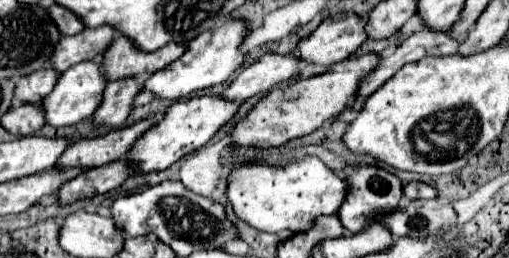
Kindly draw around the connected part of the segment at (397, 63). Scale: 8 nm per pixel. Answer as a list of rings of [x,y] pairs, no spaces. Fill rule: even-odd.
[[[423,29],[419,33],[413,33],[395,49],[393,55],[385,57],[377,65],[377,69],[361,81],[353,109],[359,109],[363,105],[363,99],[367,95],[371,95],[373,91],[377,91],[405,63],[415,63],[415,61],[423,59],[425,55],[451,55],[451,53],[459,51],[459,45],[461,45],[461,41],[451,35],[451,29],[445,29],[445,31],[425,31]]]

